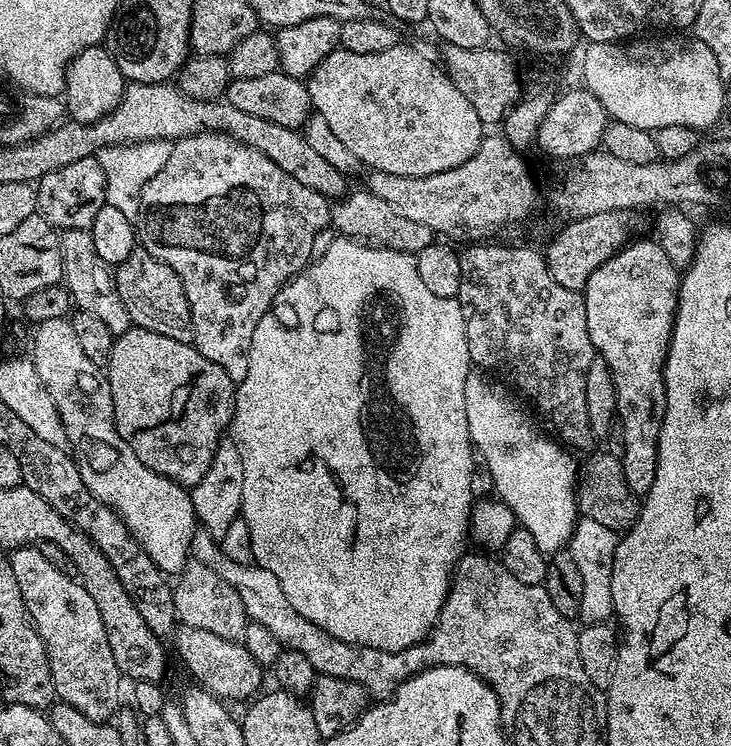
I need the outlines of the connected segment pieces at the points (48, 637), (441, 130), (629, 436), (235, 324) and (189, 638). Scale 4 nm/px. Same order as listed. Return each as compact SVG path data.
M19 546L11 549L7 557L32 626L44 643L53 693L63 703L74 706L78 714L86 714L86 718L111 721L122 704L122 673L114 662L114 654L110 654L110 642L106 642L106 630L94 598L86 594L83 584L50 566L39 547Z
M407 42L390 46L390 50L382 50L382 54L354 54L350 50L338 47L330 54L326 54L326 58L322 58L322 62L318 62L318 66L312 71L312 75L307 77L306 83L315 115L326 118L330 130L334 130L335 136L353 152L354 158L358 158L365 169L373 172L406 174L407 176L442 174L442 170L454 170L454 166L462 166L462 162L466 162L466 158L470 158L478 150L478 146L484 141L486 135L486 126L478 118L474 106L470 106L466 94L462 94L462 90L458 90L458 86L454 86L454 82L450 79L448 73L437 61L435 64L426 53L411 48Z
M633 239L624 245L619 252L614 253L606 262L602 262L600 266L592 274L586 282L586 286L582 289L584 305L586 306L586 330L590 330L590 342L598 353L599 359L606 362L606 366L612 372L612 381L614 382L614 394L616 395L616 418L618 421L618 436L620 432L620 440L624 445L618 448L620 465L624 471L626 478L626 486L630 486L630 490L637 496L643 497L650 490L650 486L654 486L654 474L656 473L656 458L658 456L658 434L662 426L662 418L666 410L666 386L664 385L664 363L666 362L666 354L668 353L668 343L672 337L672 322L676 317L676 298L680 288L681 273L678 271L678 265L670 262L670 258L666 258L666 250L662 250L662 246L655 239L639 240Z
M199 132L193 136L183 136L175 141L170 158L166 161L166 166L145 184L141 192L140 210L138 217L138 240L142 247L151 256L166 262L170 270L178 274L182 282L182 290L186 290L186 298L190 302L190 314L192 315L192 344L210 362L222 366L226 374L230 374L233 382L239 382L246 378L248 369L248 351L250 342L254 338L254 330L258 330L258 322L262 322L262 314L268 312L268 307L272 305L272 300L280 293L283 284L287 284L293 276L298 275L302 269L307 268L313 259L314 251L312 247L316 244L316 235L330 224L330 204L325 196L310 190L310 186L302 186L298 178L290 178L282 166L274 166L266 154L238 142L232 136L227 136L224 132Z
M180 626L175 629L176 652L184 663L184 668L193 676L195 683L213 696L225 702L244 700L248 702L261 691L260 672L262 665L254 662L250 650L246 650L240 640L218 638L210 630L198 630L194 626Z

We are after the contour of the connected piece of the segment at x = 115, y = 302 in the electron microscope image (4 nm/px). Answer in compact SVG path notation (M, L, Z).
M66 228L60 232L60 261L64 271L62 284L71 297L71 303L79 311L94 314L94 318L101 320L111 330L113 337L121 336L127 328L133 327L130 314L126 310L126 306L122 306L122 298L116 289L113 269L106 262L102 262L102 258L98 258L98 254L94 250L94 238L89 229Z

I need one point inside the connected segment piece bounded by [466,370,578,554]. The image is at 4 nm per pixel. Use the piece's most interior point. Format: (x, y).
(534, 477)

